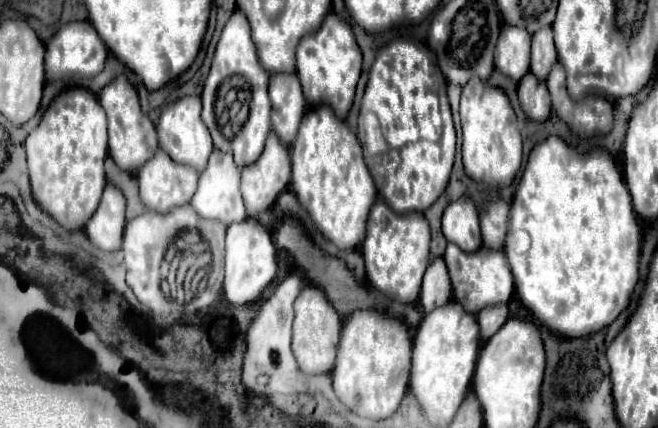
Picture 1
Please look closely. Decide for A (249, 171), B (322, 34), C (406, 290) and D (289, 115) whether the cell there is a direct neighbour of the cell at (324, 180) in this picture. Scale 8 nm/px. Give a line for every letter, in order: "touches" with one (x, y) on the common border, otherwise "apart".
A: touches (290, 167)
B: touches (331, 108)
C: touches (366, 223)
D: touches (298, 126)

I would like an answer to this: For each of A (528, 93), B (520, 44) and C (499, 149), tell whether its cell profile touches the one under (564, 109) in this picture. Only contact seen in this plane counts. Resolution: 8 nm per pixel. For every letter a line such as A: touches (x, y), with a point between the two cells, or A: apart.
A: touches (549, 94)
B: apart
C: apart

